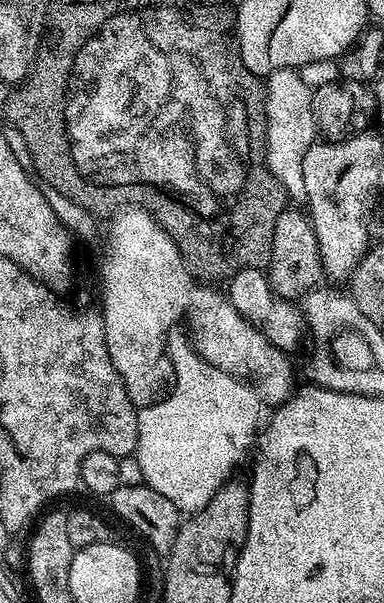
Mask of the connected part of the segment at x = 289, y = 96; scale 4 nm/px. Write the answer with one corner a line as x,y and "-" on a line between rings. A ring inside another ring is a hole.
281,68
270,73
265,81
266,103
264,105
266,162
271,174
282,183
287,197
305,197
304,154
316,142
314,122
314,98
312,89
298,77
292,68

